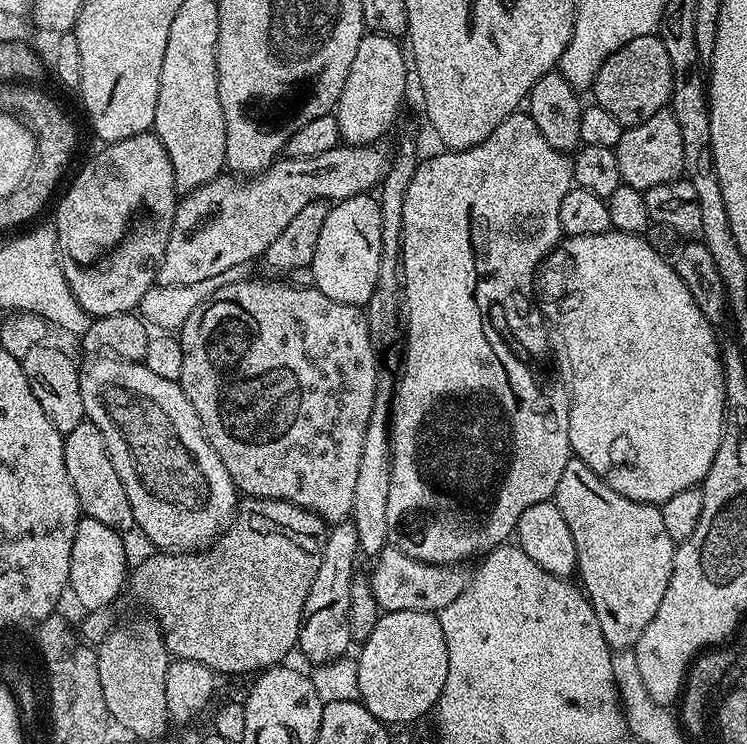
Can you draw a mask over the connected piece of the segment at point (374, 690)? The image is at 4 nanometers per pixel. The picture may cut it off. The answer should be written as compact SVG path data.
M398 610L384 612L378 626L359 645L360 656L355 657L358 670L359 701L381 724L412 724L424 715L431 713L440 701L442 690L446 686L448 673L448 655L446 654L446 634L442 634L442 622L434 612L419 612L418 610Z

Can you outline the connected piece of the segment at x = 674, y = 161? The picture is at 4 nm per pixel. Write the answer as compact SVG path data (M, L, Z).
M665 110L646 118L646 122L633 124L625 127L622 138L616 144L614 149L618 158L618 174L621 181L637 188L639 192L662 186L662 182L678 180L684 176L684 155L682 154L682 130L678 130L678 122L674 118L671 110Z

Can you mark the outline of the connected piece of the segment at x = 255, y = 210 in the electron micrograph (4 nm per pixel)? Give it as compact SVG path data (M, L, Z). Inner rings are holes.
M337 146L334 150L326 150L326 154L318 154L318 158L277 159L267 170L253 175L249 184L239 175L221 174L198 186L176 205L170 238L158 269L158 284L162 287L189 286L225 273L230 266L252 264L263 257L270 242L274 242L310 202L335 202L371 193L387 176L390 167L389 157L384 157L378 149L376 146Z

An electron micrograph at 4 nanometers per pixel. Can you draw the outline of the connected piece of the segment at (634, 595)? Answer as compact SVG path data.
M575 458L569 459L562 478L558 478L554 503L562 510L566 526L570 526L579 583L598 618L602 638L606 638L609 649L635 649L642 630L658 614L676 553L659 507L634 502L610 490L603 476Z

